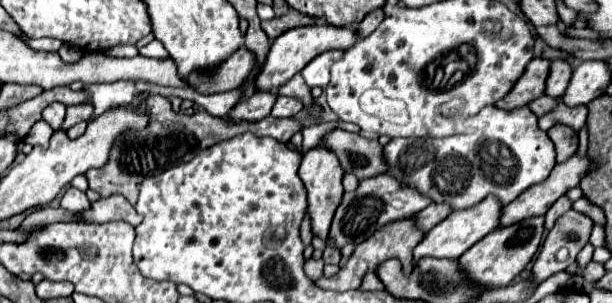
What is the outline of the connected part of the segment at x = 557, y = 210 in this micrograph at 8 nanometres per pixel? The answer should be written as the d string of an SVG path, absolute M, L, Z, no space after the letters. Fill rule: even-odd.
M566 196L558 198L558 200L552 204L552 208L546 212L546 216L544 216L544 226L546 226L546 230L550 230L550 228L554 226L554 222L556 222L566 210L570 210L570 208L572 208L572 202L570 202Z

